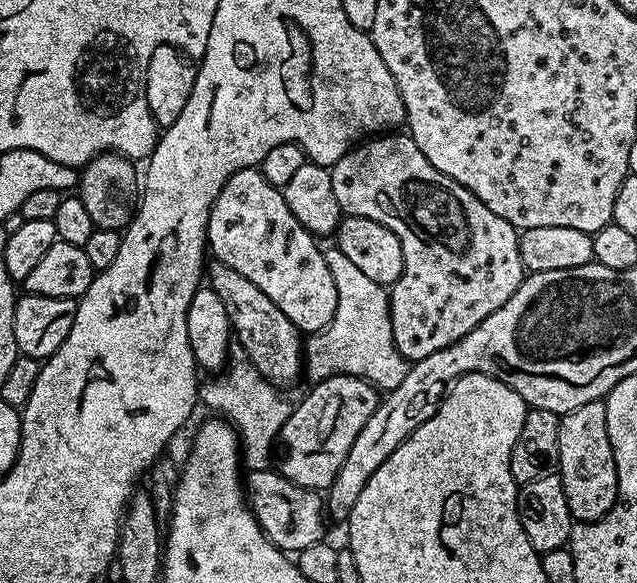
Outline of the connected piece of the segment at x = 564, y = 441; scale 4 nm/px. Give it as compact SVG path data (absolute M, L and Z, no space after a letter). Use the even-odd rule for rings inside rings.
M596 400L595 402L587 402L587 406L579 406L579 410L571 410L566 416L561 417L559 422L559 458L557 459L559 465L559 475L563 482L563 490L567 494L567 506L571 510L574 521L577 522L592 522L595 520L602 520L613 509L613 503L617 501L617 476L615 458L611 450L611 438L607 434L607 410L605 409L604 400Z

